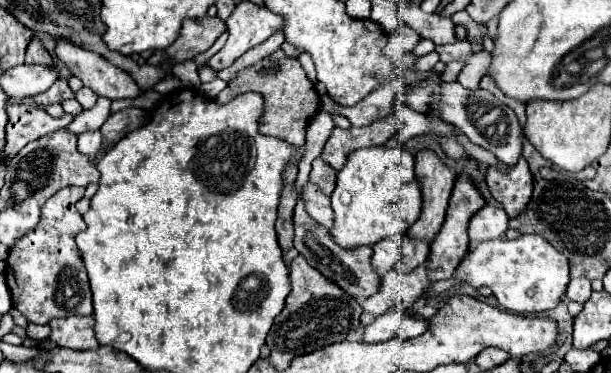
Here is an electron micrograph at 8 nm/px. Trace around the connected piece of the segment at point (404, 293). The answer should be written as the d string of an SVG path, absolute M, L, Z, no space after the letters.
M424 265L408 275L390 271L388 275L382 277L380 291L362 301L362 309L372 315L382 315L394 305L408 309L418 301L418 297L426 291L426 287L428 287L428 275Z

